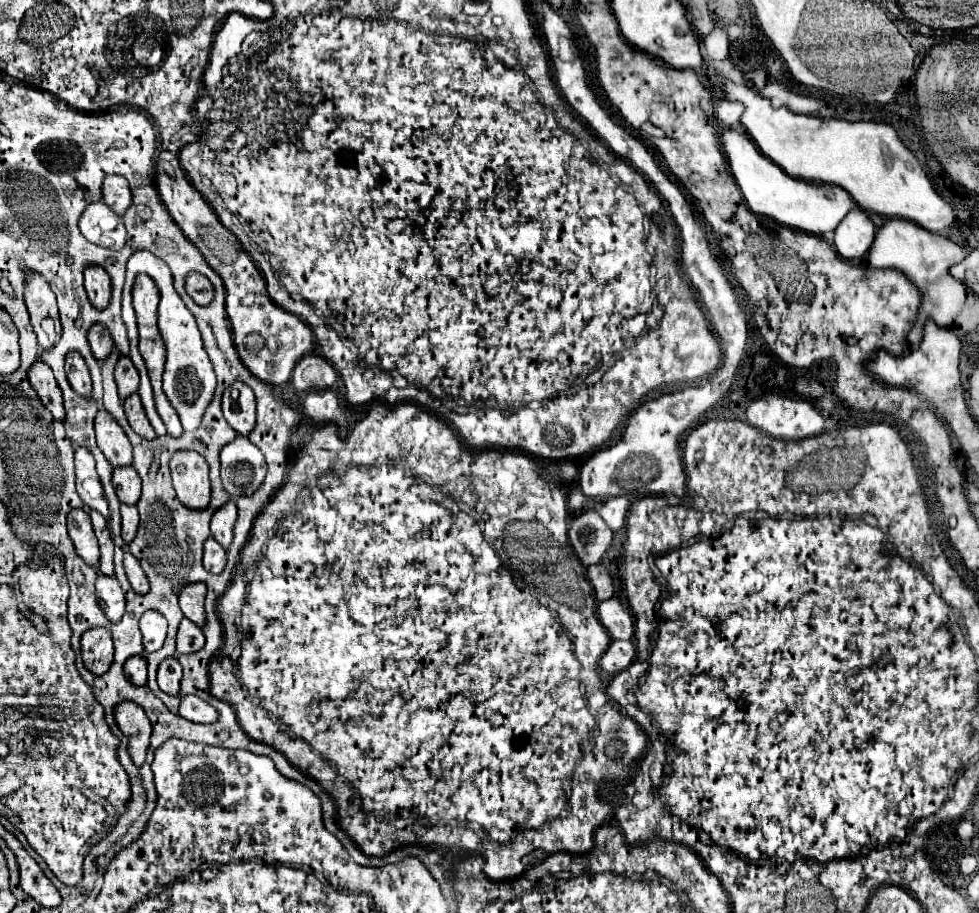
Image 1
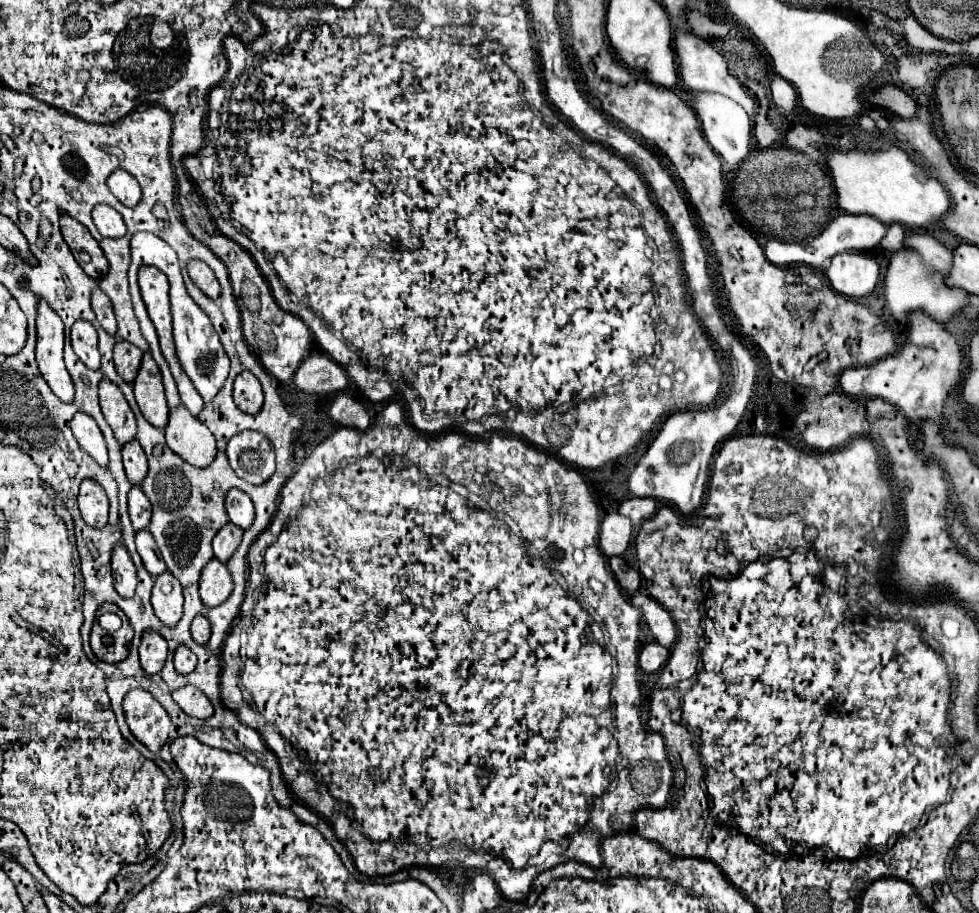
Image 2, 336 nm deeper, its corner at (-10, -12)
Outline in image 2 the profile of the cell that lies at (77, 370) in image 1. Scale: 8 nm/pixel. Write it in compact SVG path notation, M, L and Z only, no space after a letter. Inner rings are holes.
M77 320L71 328L71 344L75 354L87 368L91 370L101 368L101 354L97 350L97 330L93 328L93 324Z

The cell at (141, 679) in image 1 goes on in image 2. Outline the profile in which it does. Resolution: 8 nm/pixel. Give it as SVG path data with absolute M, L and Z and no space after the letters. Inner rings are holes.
M145 632L139 646L141 668L147 674L159 674L167 658L167 642L157 632Z

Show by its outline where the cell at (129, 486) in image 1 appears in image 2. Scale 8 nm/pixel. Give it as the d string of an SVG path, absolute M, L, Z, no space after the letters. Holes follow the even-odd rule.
M137 440L123 446L123 464L125 464L127 480L133 486L139 486L141 480L145 480L147 476L147 458L143 454L143 448L139 448Z

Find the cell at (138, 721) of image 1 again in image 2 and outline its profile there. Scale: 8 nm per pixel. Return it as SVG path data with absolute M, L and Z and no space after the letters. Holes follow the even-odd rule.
M131 690L123 700L131 734L151 752L159 752L173 730L165 708L145 690Z

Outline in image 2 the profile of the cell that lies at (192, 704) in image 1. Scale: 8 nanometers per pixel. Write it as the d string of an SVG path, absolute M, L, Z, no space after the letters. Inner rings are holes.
M185 686L185 688L175 690L173 692L173 700L189 716L195 716L195 718L211 718L213 716L213 704L195 686Z

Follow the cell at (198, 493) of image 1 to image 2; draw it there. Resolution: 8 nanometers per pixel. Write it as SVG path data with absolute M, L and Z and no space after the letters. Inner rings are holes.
M183 406L171 410L165 438L167 446L195 468L207 468L215 460L217 450L213 434Z

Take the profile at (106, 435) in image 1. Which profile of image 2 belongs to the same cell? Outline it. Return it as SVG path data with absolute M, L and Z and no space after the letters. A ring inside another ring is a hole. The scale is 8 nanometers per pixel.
M101 380L99 400L101 400L101 410L105 414L105 420L113 428L117 442L121 446L131 442L137 434L137 424L135 424L135 416L127 404L123 392L113 382Z

